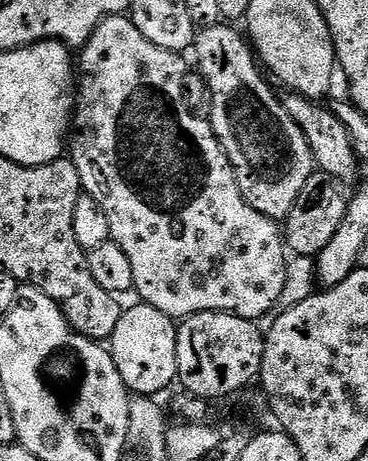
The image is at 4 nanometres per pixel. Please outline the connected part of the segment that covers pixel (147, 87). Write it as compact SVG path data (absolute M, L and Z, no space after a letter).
M126 16L105 18L94 29L85 46L81 47L79 54L82 55L79 58L77 55L76 58L76 105L72 115L72 137L68 142L68 154L80 176L84 193L92 196L92 200L102 206L104 216L108 216L112 241L124 248L124 256L128 256L128 261L132 264L134 290L142 297L139 299L175 320L191 318L194 314L235 314L241 318L257 320L260 316L271 313L284 288L288 251L284 245L283 231L275 219L256 212L256 208L247 204L240 192L236 172L209 121L205 117L197 118L186 107L186 102L182 99L182 86L178 83L178 77L186 70L182 63L183 55L173 50L156 48L156 44L144 40L136 24L132 24Z

